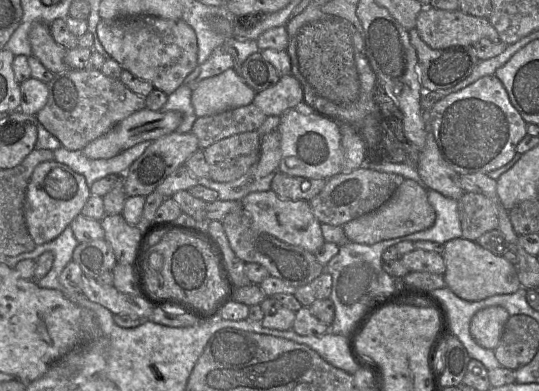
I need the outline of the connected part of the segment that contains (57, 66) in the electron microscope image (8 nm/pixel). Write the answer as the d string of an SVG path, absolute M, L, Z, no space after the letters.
M34 22L29 32L32 55L53 74L62 74L70 70L65 62L67 50L53 39L50 26L43 22Z

